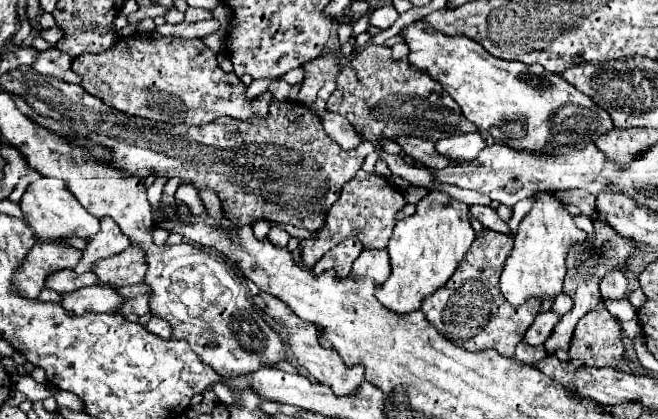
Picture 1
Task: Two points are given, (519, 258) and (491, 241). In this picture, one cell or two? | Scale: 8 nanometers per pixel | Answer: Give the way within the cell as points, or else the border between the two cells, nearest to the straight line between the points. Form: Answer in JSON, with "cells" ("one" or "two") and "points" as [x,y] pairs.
{"cells":"two","points":[[513,235],[513,248],[510,252],[510,255],[507,257],[506,263],[504,264],[504,270],[499,281],[500,290],[503,294]]}

